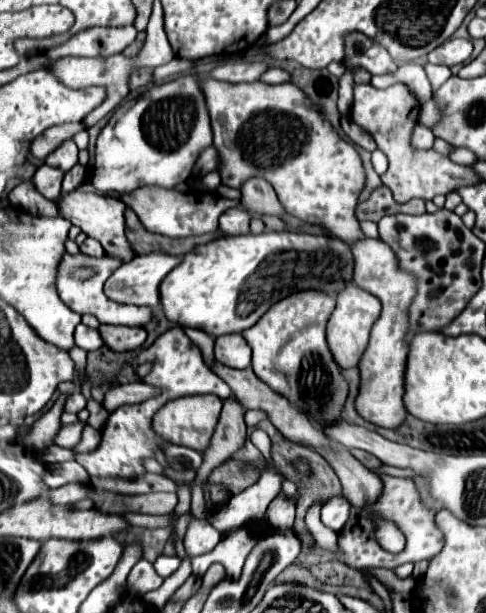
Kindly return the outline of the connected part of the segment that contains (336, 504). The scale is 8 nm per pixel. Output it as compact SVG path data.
M333 497L321 507L321 521L333 531L341 531L343 525L349 521L349 513L351 513L351 505L347 503L347 499Z

